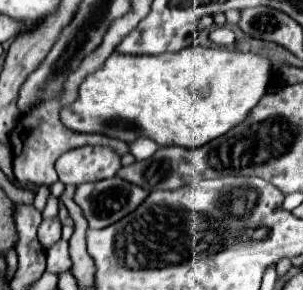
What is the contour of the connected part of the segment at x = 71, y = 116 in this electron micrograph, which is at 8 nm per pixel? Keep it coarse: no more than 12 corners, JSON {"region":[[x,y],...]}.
{"region":[[114,52],[60,112],[124,142],[200,148],[266,94],[268,58]]}

